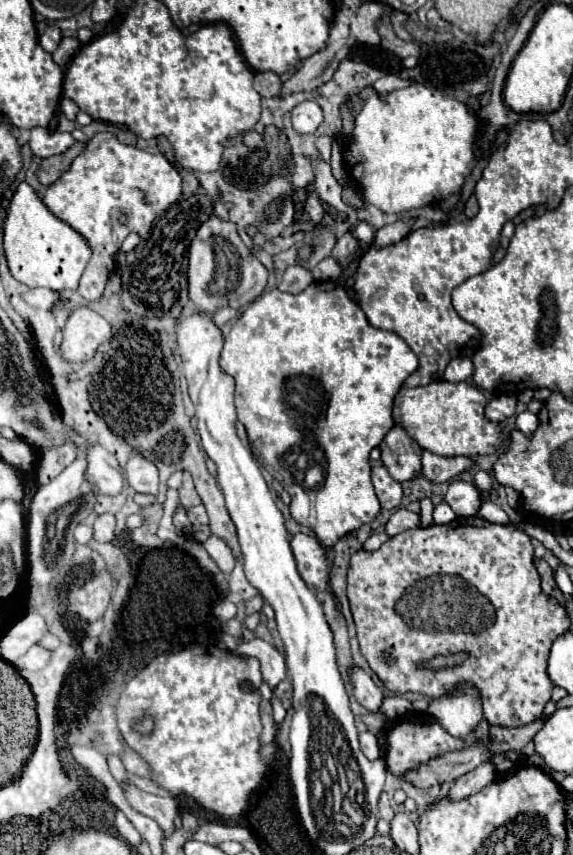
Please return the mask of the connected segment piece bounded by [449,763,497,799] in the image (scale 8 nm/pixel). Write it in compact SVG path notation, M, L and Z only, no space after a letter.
M483 763L483 765L475 767L473 771L461 775L455 781L453 789L449 791L449 797L453 797L453 799L465 799L465 797L481 791L485 785L493 783L495 777L497 777L497 769L491 763Z

